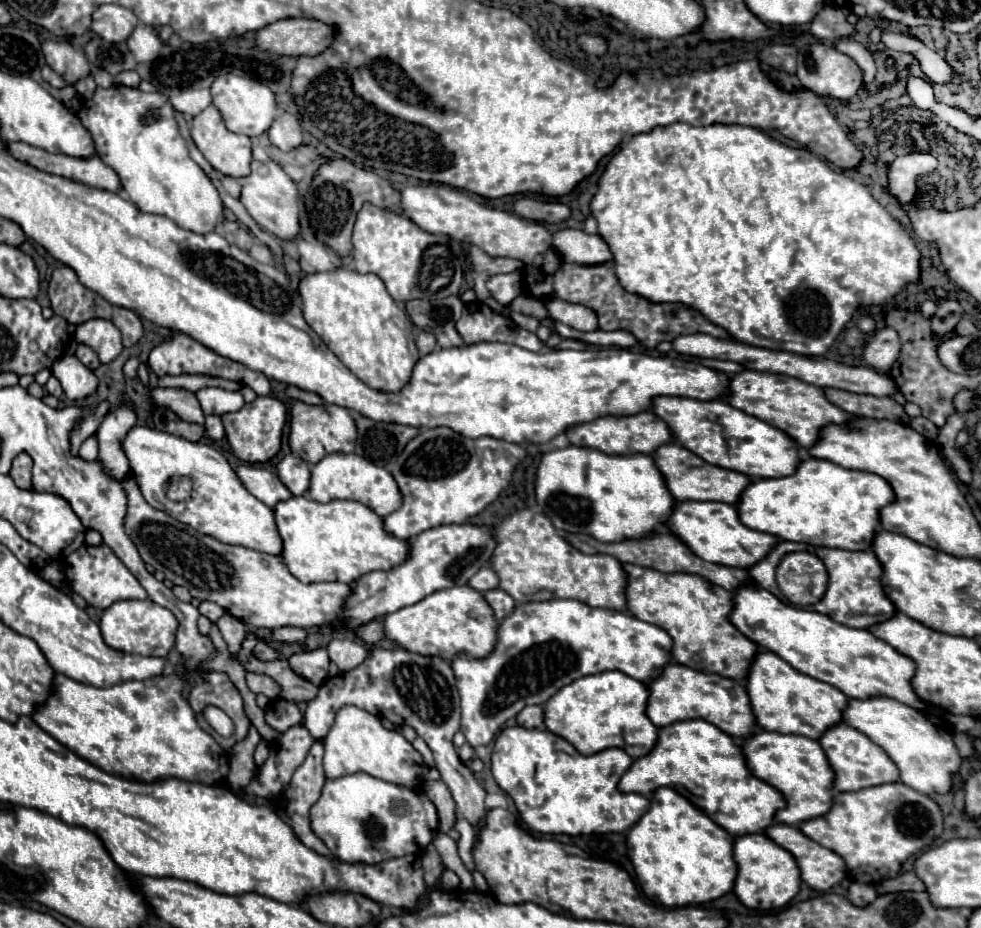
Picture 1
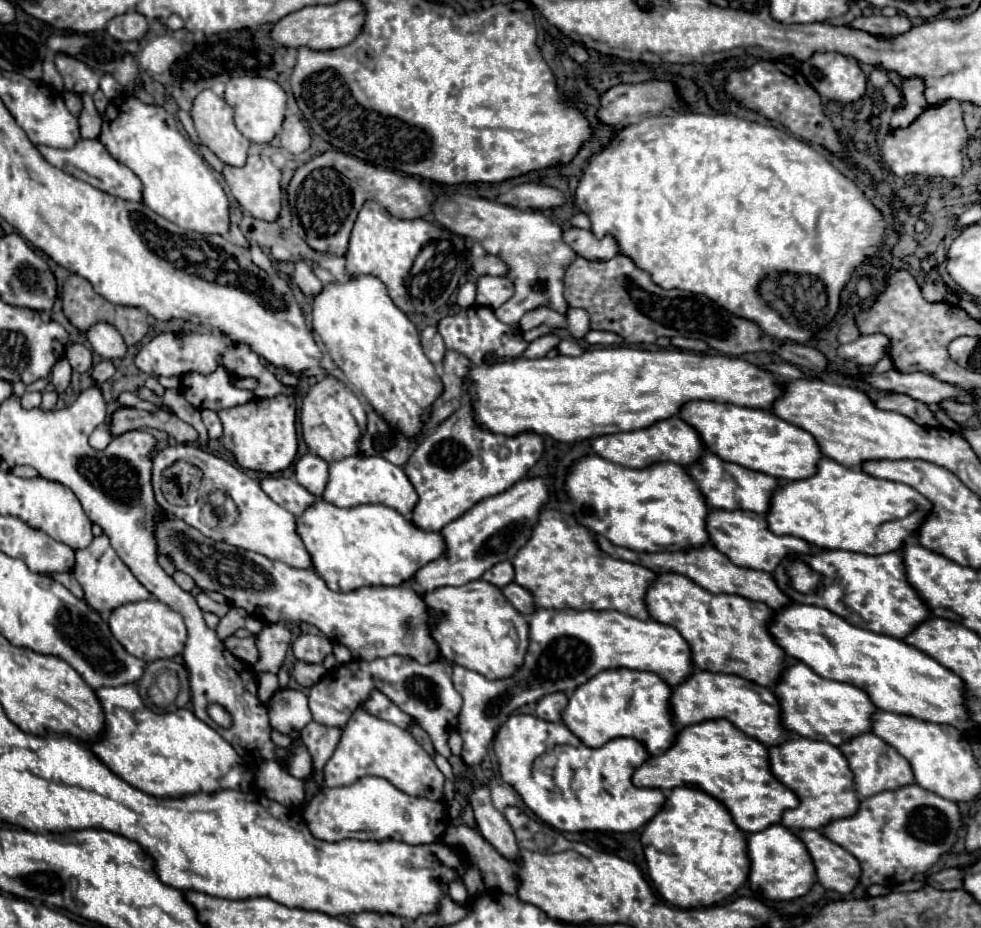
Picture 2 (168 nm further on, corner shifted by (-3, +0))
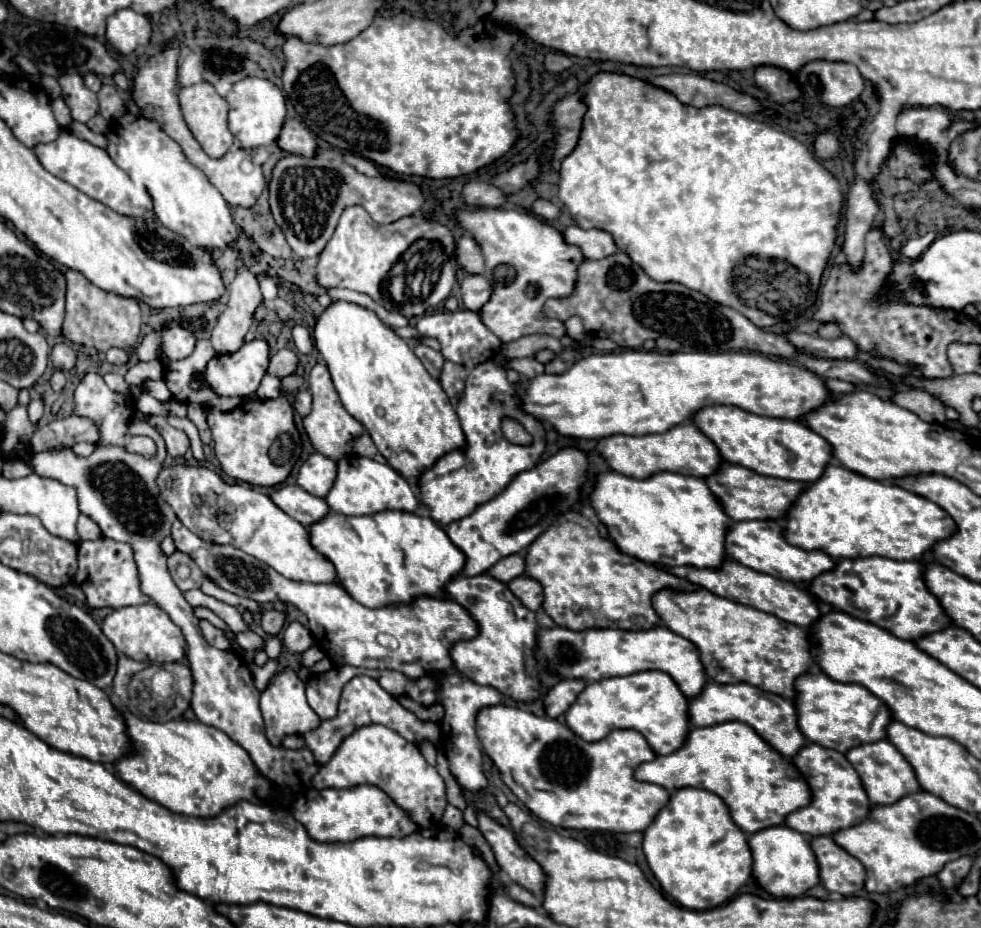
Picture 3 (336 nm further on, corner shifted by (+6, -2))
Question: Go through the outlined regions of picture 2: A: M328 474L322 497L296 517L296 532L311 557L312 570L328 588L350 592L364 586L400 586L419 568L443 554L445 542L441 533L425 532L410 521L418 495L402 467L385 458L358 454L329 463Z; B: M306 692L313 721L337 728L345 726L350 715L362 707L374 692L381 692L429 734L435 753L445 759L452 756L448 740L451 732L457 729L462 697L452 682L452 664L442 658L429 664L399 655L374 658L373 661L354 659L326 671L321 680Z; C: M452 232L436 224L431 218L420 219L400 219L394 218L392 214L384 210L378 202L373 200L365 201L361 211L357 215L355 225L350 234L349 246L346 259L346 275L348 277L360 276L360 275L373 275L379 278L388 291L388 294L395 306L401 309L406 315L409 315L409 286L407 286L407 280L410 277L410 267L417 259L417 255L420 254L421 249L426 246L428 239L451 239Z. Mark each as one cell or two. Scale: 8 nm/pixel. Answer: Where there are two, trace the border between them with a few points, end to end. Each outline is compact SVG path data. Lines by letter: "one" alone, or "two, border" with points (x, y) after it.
A: two, border (321, 497), (339, 507), (351, 507), (358, 503), (383, 503), (396, 509), (409, 519)
B: one
C: one

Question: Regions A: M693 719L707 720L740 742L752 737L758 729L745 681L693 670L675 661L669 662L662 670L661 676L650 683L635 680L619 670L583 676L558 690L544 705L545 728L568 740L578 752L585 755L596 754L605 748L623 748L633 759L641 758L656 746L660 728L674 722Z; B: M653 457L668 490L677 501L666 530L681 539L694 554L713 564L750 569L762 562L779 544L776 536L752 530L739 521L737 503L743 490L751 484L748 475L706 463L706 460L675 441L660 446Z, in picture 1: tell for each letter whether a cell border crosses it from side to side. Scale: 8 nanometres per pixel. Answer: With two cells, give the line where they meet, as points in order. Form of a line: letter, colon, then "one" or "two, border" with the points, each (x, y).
A: two, border (647, 683), (649, 696), (646, 702), (645, 713), (659, 728)
B: two, border (677, 501), (724, 501), (736, 505)

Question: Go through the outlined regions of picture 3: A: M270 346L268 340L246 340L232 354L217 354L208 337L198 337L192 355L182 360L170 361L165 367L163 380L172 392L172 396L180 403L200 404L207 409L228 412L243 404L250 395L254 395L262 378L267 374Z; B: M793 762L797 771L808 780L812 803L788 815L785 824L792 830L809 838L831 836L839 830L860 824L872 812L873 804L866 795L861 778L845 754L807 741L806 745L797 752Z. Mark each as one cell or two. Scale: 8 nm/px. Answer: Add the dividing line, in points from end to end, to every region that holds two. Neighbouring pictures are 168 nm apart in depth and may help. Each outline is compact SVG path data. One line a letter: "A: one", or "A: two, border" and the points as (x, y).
A: two, border (217, 355), (190, 382), (190, 386), (195, 389), (207, 387), (217, 395), (244, 399)
B: one

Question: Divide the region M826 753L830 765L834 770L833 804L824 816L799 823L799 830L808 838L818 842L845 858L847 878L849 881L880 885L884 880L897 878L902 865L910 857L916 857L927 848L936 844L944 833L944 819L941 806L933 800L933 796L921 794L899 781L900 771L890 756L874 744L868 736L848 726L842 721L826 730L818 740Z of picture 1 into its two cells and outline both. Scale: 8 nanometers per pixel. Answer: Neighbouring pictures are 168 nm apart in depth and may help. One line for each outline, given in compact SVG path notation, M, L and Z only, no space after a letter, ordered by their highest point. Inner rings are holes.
M844 721L826 730L818 742L822 745L836 776L834 793L855 792L863 788L893 783L900 779L898 766L884 752L884 749Z
M896 781L855 792L834 793L832 808L827 814L801 822L798 827L820 846L825 846L845 858L850 882L873 884L877 887L884 880L897 878L901 873L900 868L910 857L916 857L936 844L944 833L944 819L941 806L933 800L933 796L921 794L903 782Z

